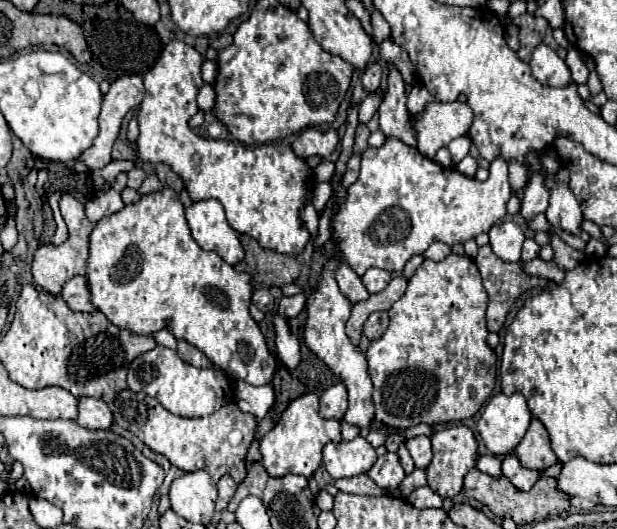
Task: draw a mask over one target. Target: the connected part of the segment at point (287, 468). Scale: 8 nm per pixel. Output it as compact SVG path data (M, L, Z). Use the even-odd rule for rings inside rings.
M306 393L294 399L288 409L282 413L280 421L272 431L268 431L260 441L260 463L268 471L270 477L284 477L288 473L312 477L322 463L322 449L330 441L342 441L340 435L340 421L336 419L322 419L318 415L318 401L316 393Z

